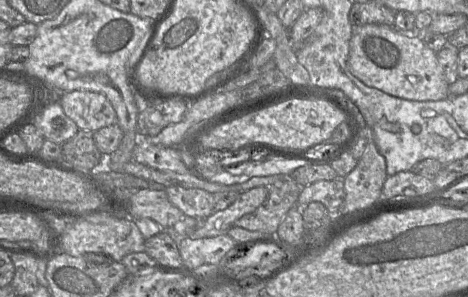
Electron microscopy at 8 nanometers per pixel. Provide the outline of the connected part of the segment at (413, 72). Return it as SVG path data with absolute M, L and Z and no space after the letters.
M366 24L353 27L348 66L365 85L391 96L413 101L439 101L449 97L449 84L444 78L437 53L417 33L403 34L393 26Z

